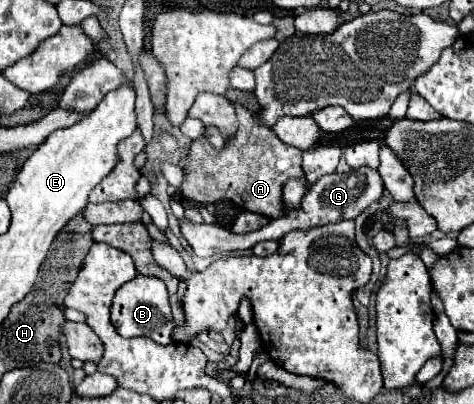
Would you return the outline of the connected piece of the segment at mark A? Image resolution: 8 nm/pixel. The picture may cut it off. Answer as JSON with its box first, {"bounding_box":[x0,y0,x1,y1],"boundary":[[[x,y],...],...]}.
{"bounding_box":[180,104,304,218],"boundary":[[[232,104],[238,118],[238,130],[232,140],[226,140],[222,150],[216,150],[206,136],[200,136],[190,146],[188,168],[184,170],[184,182],[180,186],[180,196],[198,204],[214,204],[220,200],[232,200],[244,210],[264,214],[266,218],[280,218],[284,208],[282,188],[288,180],[304,180],[302,152],[294,146],[284,144],[274,136],[274,132],[262,124],[260,116],[244,108],[242,104]]]}

